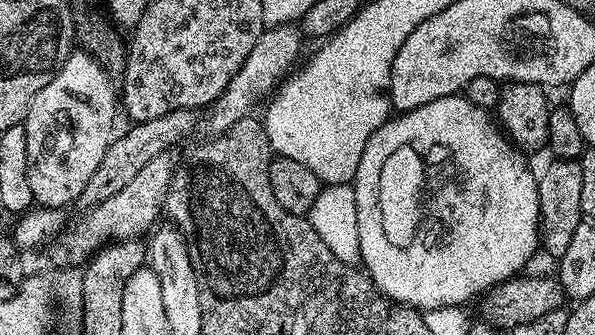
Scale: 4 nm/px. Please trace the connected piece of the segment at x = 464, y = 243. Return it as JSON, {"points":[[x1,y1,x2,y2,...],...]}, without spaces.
{"points":[[460,93,438,97,438,101,418,105,418,109,401,111,385,119,384,124,370,137,370,141,366,141,366,149,362,149,362,161,358,161,354,180,360,246,359,262,373,285,392,302,402,303,406,307,414,307,425,312,439,307,468,305,475,295,483,296,500,283,504,283,507,279,515,279,521,274,527,268,524,266,531,261,532,254,540,247,540,198,536,184,538,175,535,170,532,172,528,168,524,155,525,152,497,126,489,112,478,109,478,105,470,105,470,101]]}

